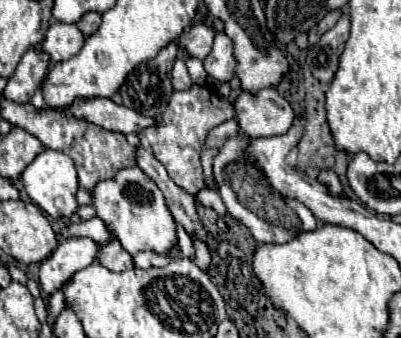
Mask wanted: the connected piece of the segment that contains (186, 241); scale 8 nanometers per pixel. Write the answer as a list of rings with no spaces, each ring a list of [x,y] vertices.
[[[178,225],[178,245],[180,245],[180,251],[182,251],[182,255],[184,257],[188,257],[188,259],[194,259],[194,241],[192,241],[192,237]]]

